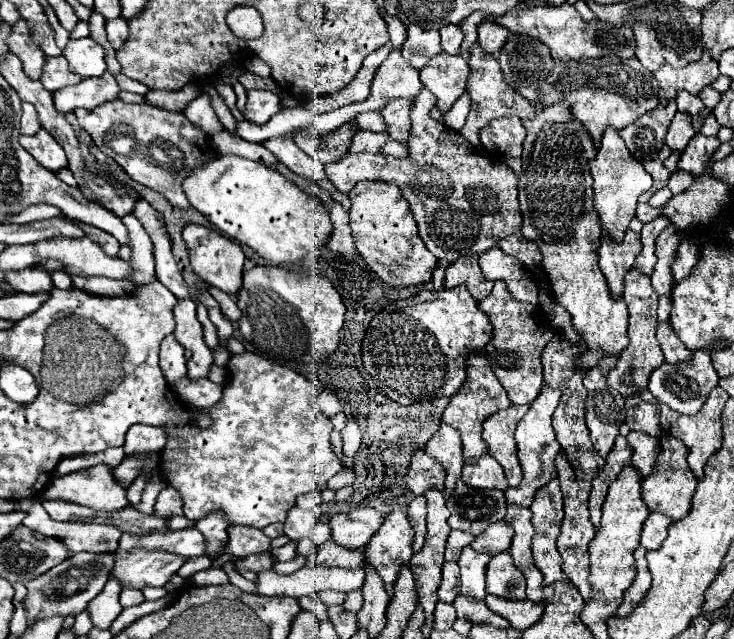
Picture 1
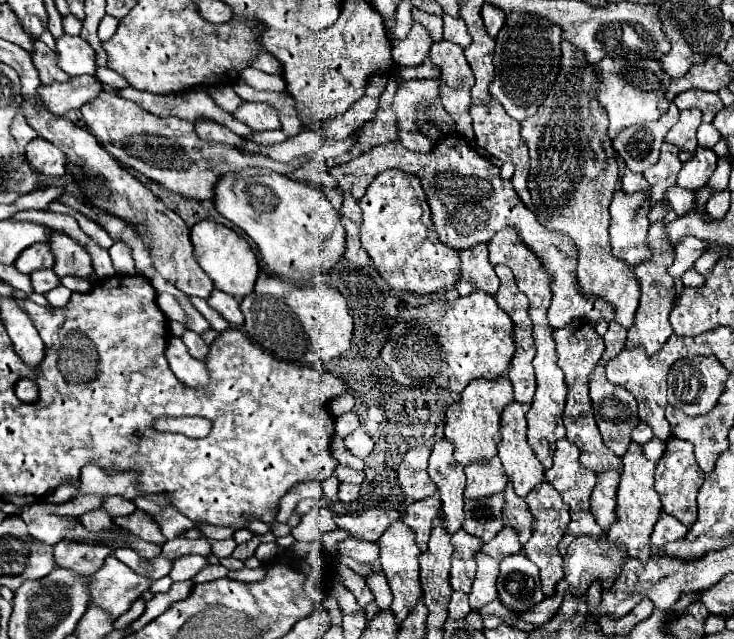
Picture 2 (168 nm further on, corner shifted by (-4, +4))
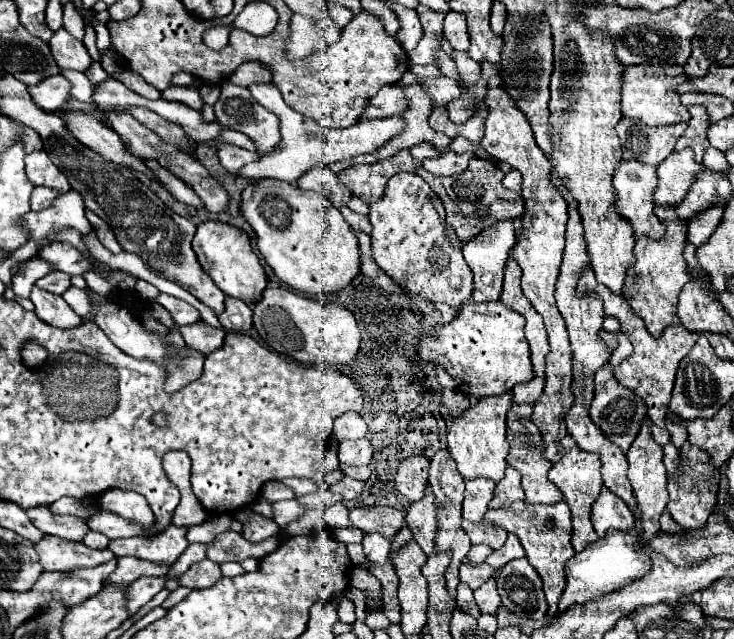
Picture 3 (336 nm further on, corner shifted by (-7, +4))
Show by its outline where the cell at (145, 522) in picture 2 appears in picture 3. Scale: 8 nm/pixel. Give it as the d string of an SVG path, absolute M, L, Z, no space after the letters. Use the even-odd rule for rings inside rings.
M167 526L163 532L153 536L111 540L109 550L115 556L137 556L151 562L175 562L187 546L189 542L185 540L185 530Z

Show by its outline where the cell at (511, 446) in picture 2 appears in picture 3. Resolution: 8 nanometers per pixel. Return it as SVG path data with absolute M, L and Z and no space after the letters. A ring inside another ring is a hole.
M513 404L507 412L507 440L509 440L509 454L507 454L507 464L513 466L515 470L521 472L523 476L523 490L525 490L525 502L529 504L553 504L563 500L563 494L559 488L547 478L547 472L551 468L551 462L543 458L543 440L535 424L531 422L531 404Z

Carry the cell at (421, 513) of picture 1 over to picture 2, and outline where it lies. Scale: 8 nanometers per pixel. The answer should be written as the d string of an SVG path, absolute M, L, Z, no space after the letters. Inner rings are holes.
M438 494L424 500L416 500L408 506L402 522L416 534L416 544L424 552L428 548L428 538L432 532L432 520L440 516L440 498Z

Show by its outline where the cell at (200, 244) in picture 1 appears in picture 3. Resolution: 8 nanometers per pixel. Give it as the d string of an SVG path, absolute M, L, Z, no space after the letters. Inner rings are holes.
M223 222L199 224L197 234L193 238L193 250L203 270L227 296L241 298L247 304L255 304L261 298L261 292L267 286L267 276L265 276L263 266L259 264L259 258L251 250L249 236L243 230L231 224L223 224Z

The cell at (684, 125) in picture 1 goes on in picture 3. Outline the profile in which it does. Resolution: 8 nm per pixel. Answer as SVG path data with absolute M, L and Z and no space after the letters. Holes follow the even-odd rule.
M691 106L689 108L691 120L689 120L689 128L683 132L683 135L677 141L675 150L679 151L689 147L695 152L695 160L701 162L703 160L703 152L709 146L707 142L707 128L709 128L709 116L703 110L703 106Z

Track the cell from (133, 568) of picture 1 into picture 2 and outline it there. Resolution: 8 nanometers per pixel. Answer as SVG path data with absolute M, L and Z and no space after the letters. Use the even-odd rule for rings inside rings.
M108 556L106 564L92 576L88 584L90 604L102 608L110 614L112 620L126 614L130 604L142 596L150 588L152 580L144 576L136 576L126 564L118 558Z

